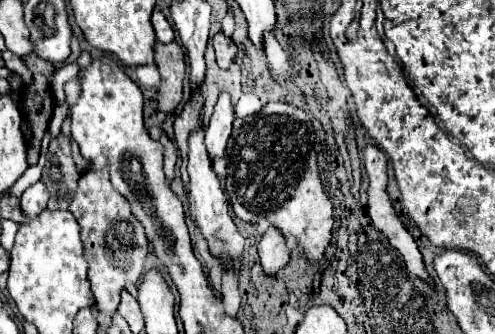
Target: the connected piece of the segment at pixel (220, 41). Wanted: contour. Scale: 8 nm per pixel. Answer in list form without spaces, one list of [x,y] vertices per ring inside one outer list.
[[[216,33],[212,43],[214,43],[214,49],[216,49],[216,63],[218,63],[218,67],[228,69],[228,65],[232,63],[232,59],[236,55],[234,41],[228,39],[224,33]]]

